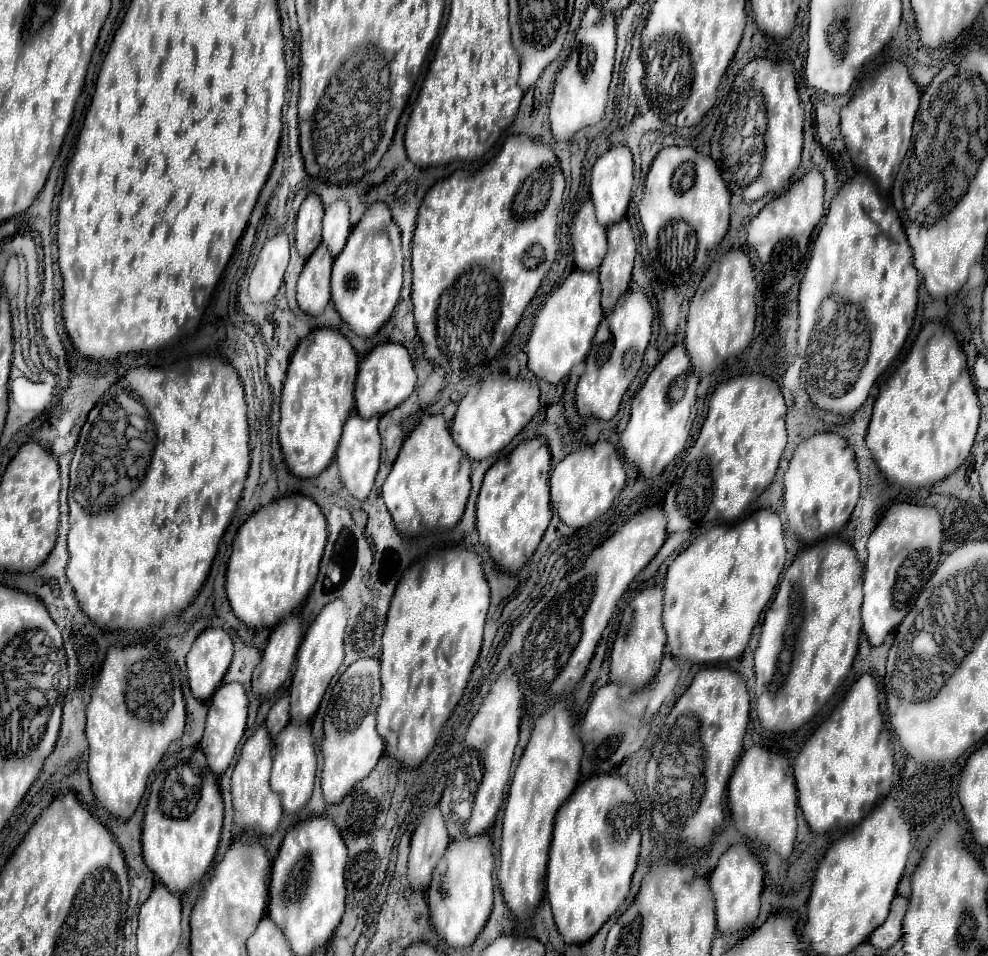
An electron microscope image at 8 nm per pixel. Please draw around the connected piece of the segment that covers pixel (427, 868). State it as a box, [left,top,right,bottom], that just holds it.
[408,807,450,891]

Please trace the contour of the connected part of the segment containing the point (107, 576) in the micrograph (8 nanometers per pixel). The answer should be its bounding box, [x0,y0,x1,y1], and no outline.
[66,357,250,631]

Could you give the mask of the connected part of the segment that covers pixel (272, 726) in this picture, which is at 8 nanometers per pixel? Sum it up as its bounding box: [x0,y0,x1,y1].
[266,695,290,737]

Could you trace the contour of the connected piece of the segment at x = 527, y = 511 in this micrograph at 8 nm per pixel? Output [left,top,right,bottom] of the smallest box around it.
[478,439,552,573]

